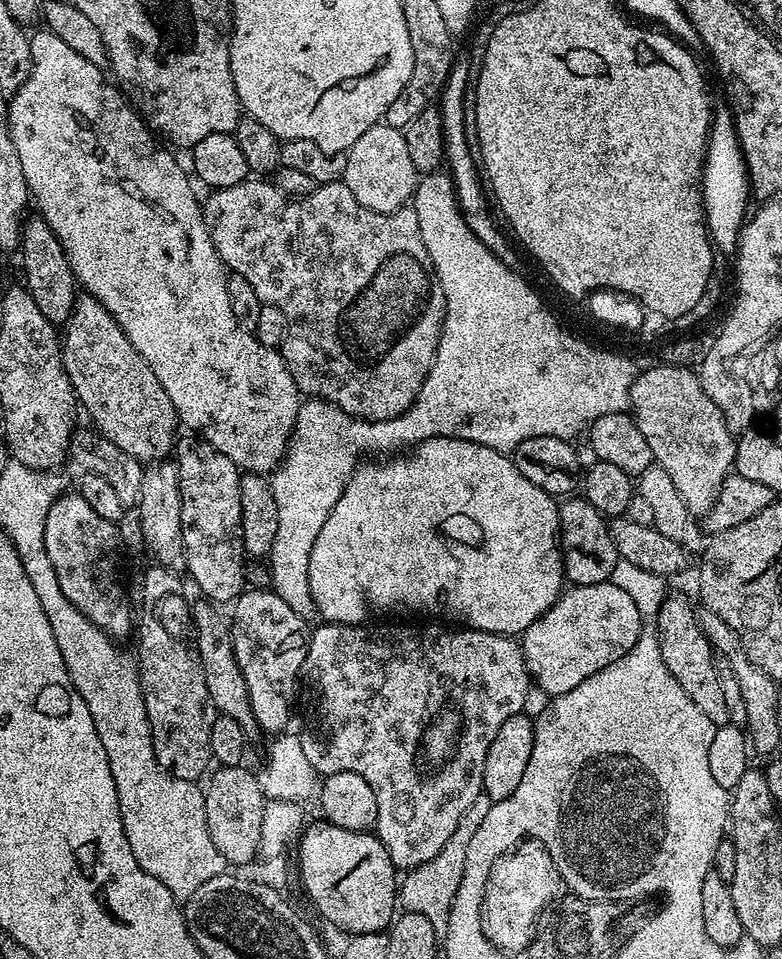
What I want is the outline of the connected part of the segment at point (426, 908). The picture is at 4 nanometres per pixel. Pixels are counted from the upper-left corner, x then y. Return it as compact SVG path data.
M481 794L472 803L470 810L466 810L466 814L462 814L458 826L454 826L454 834L450 834L446 846L442 846L442 850L438 850L438 854L434 854L434 858L430 858L430 862L411 869L405 875L408 877L405 880L403 877L399 881L399 907L428 918L437 934L443 934L448 925L448 911L454 902L454 894L458 894L458 886L462 882L462 870L466 870L466 846L470 842L470 838L474 838L474 830L478 830L478 826L482 826L482 818L486 818L492 803L493 801L489 797L487 798L487 795Z

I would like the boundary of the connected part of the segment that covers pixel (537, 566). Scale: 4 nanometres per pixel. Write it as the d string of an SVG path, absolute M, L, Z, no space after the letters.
M435 436L415 445L407 454L388 458L385 464L364 462L352 473L342 498L330 510L326 526L318 530L310 550L310 594L314 594L316 611L330 624L362 624L371 621L375 612L421 612L424 618L439 618L456 626L493 632L499 636L519 637L560 597L566 584L564 558L560 550L560 510L546 490L534 486L512 460L511 455L453 436Z

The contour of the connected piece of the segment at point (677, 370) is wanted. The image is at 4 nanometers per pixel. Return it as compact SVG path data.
M653 365L645 372L643 369L632 384L630 415L646 438L653 461L670 474L670 482L674 482L674 490L678 490L689 513L703 517L736 463L734 432L722 410L710 402L710 394L702 390L700 377L691 367Z

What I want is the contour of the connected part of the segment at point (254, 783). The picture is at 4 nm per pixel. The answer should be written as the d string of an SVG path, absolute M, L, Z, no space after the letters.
M220 766L207 777L208 788L203 789L206 826L214 846L229 865L248 864L257 859L262 841L262 816L266 797L260 789L259 775L248 766Z

